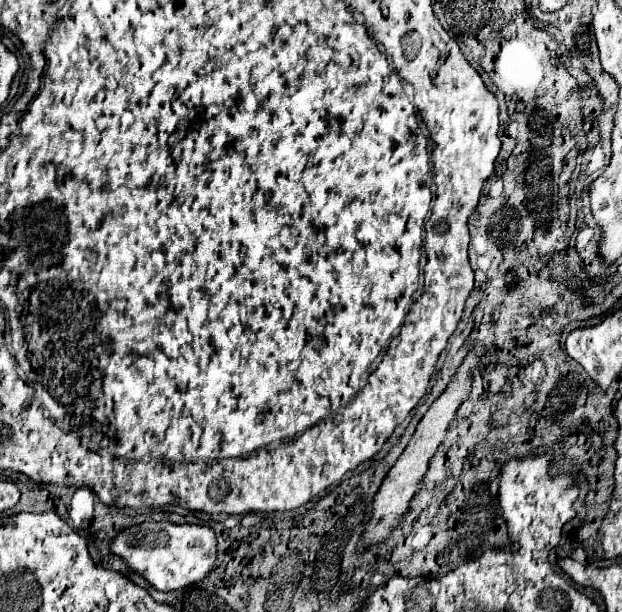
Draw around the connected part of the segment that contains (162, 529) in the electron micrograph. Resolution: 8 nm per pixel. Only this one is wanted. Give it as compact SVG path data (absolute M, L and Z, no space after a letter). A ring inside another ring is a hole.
M142 522L116 534L112 552L128 562L128 568L140 572L156 590L172 592L184 590L192 584L204 582L216 562L216 534L210 526L170 524L170 522Z

